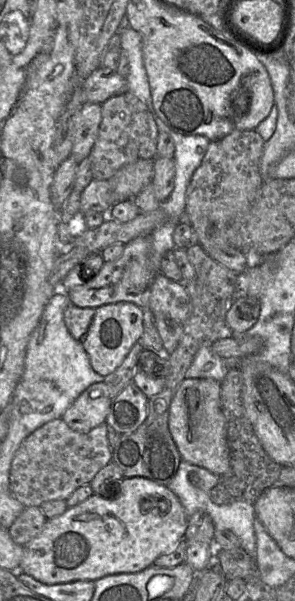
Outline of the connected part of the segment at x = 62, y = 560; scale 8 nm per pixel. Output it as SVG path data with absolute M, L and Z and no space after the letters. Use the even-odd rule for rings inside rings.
M124 477L119 482L113 483L113 490L112 488L109 488L104 493L106 495L105 497L99 494L93 494L77 506L68 507L62 515L48 519L42 531L26 545L22 546L23 557L20 562L19 571L17 572L28 574L47 585L69 583L79 580L96 581L107 575L140 572L154 565L154 562L158 557L172 553L178 547L179 543L182 540L185 540L185 533L188 527L189 518L187 517L184 507L178 497L167 486L157 484L142 477Z

